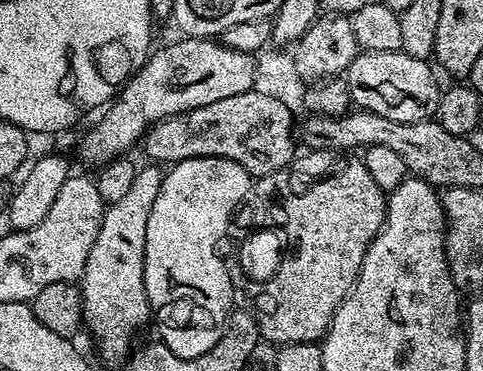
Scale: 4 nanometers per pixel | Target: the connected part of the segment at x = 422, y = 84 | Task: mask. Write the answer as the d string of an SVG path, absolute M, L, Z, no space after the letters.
M402 51L357 54L345 72L352 103L399 123L422 122L434 117L442 91L427 65L424 59L410 57Z

